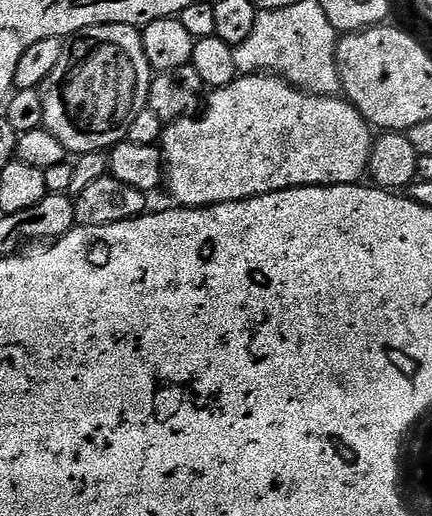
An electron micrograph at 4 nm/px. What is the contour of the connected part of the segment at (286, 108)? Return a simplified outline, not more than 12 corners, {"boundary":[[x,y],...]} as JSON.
{"boundary":[[243,74],[163,129],[176,205],[368,175],[346,99]]}

